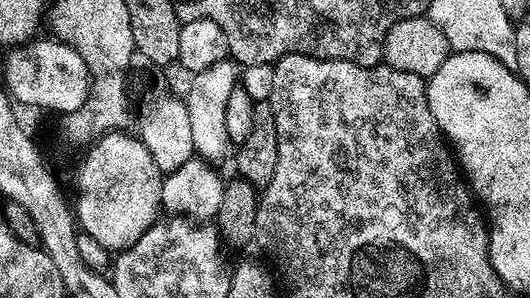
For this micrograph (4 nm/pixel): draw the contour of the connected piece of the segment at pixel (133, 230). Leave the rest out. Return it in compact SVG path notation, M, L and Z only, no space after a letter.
M112 131L100 135L93 146L86 152L87 160L79 171L79 207L77 203L77 223L82 234L101 241L101 245L112 253L131 247L147 232L161 215L161 189L164 176L157 169L149 149L145 149L142 138L134 134Z

